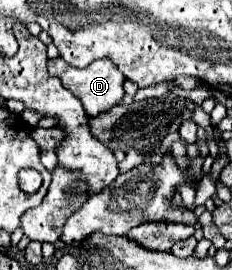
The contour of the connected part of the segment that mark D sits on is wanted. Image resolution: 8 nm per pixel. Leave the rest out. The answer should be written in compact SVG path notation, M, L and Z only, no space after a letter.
M61 57L53 59L47 63L47 71L53 77L59 77L63 87L69 89L85 107L89 117L97 117L103 111L109 111L111 107L115 107L121 99L123 99L123 81L125 77L121 75L121 71L109 61L109 59L97 59L91 65L87 65L85 69L75 69L69 67Z

